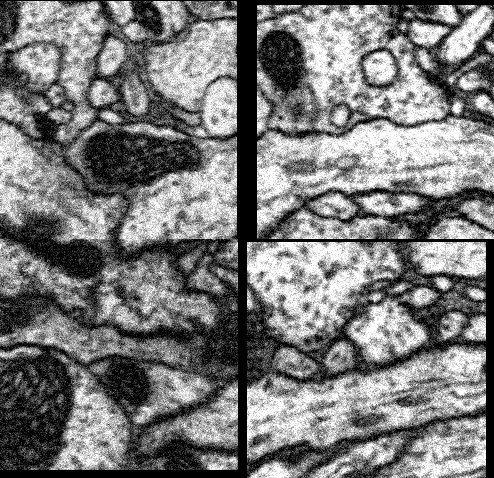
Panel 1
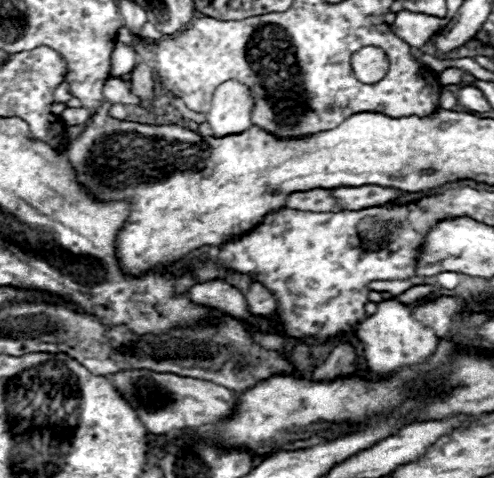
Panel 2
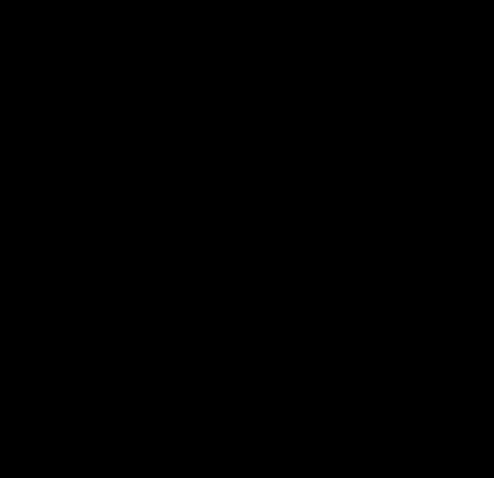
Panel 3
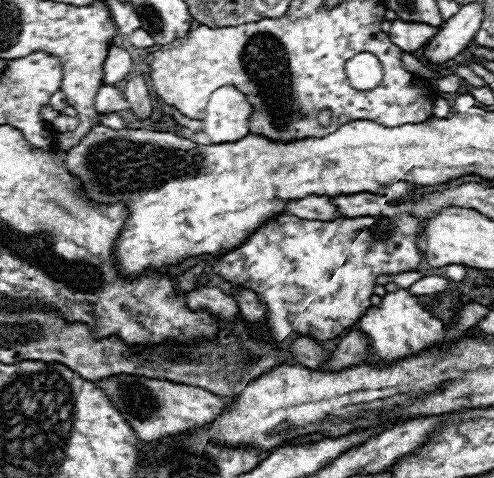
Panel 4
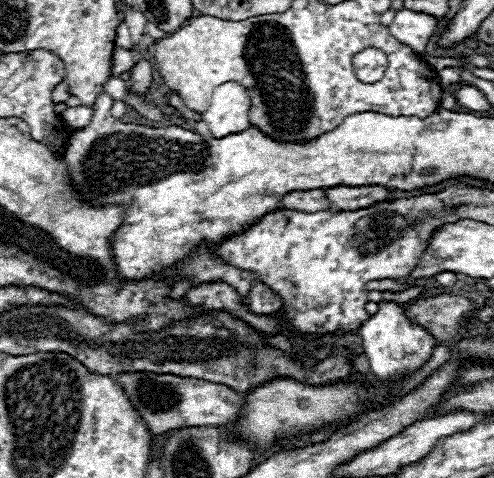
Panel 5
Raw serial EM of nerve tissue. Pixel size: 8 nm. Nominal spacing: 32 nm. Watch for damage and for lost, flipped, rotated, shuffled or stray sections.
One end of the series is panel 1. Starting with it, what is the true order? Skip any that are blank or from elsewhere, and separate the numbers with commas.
1, 4, 2, 5

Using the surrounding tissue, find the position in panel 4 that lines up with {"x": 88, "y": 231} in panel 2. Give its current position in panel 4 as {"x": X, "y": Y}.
{"x": 82, "y": 238}

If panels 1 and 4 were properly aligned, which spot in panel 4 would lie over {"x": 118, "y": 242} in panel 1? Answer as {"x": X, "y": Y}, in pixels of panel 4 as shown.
{"x": 122, "y": 257}

